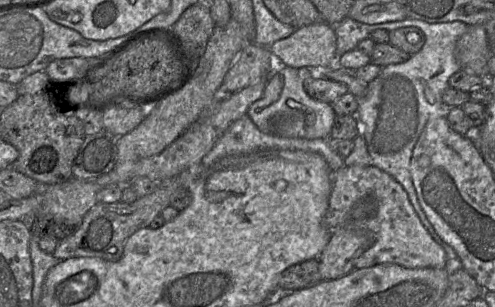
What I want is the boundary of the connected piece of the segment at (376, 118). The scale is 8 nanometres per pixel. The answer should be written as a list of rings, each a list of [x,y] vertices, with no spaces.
[[[347,17],[332,27],[337,38],[337,60],[344,53],[357,48],[360,41],[370,38],[371,33],[378,29],[392,31],[404,27],[416,27],[424,34],[425,43],[420,51],[403,63],[382,67],[378,76],[368,83],[365,94],[359,98],[356,117],[360,122],[360,134],[366,140],[372,165],[390,174],[403,186],[423,226],[445,250],[449,268],[459,266],[459,258],[456,257],[454,249],[436,233],[418,202],[411,178],[410,162],[413,149],[427,122],[437,116],[446,115],[447,109],[443,104],[442,94],[449,87],[449,78],[462,69],[455,57],[455,47],[469,26],[461,21],[427,23],[407,18],[371,25]]]

